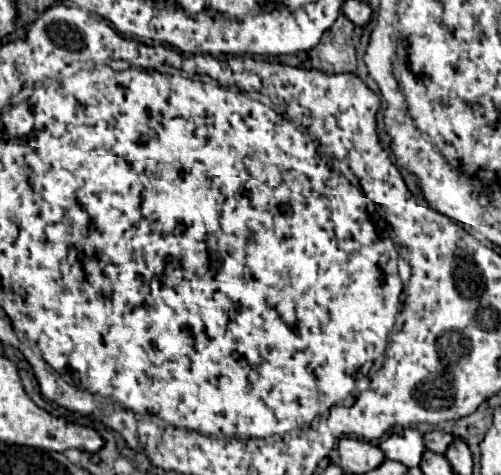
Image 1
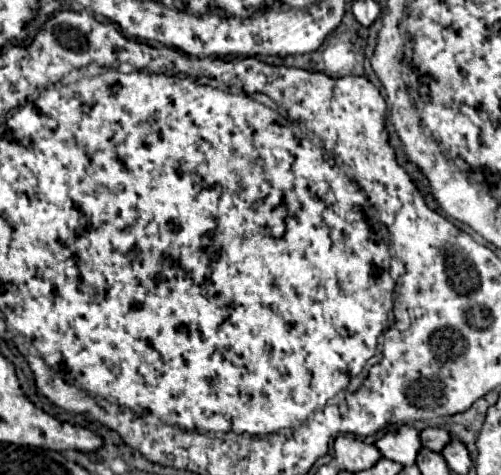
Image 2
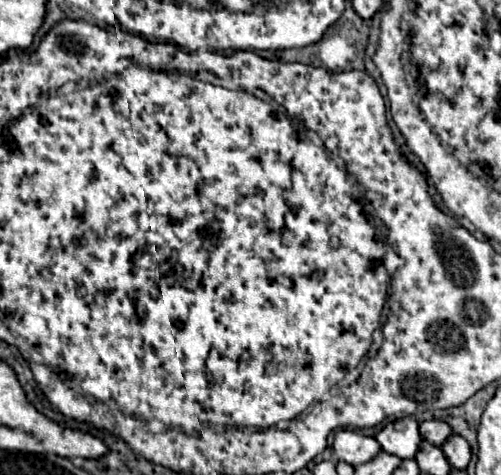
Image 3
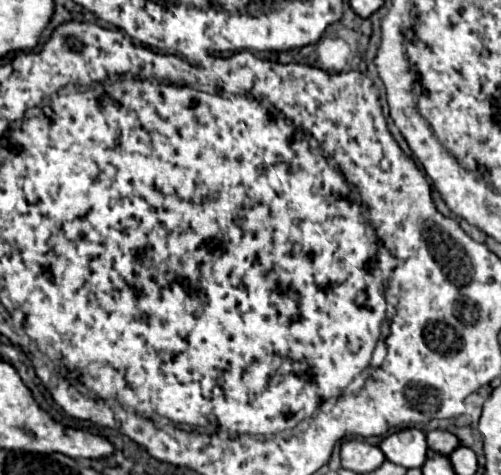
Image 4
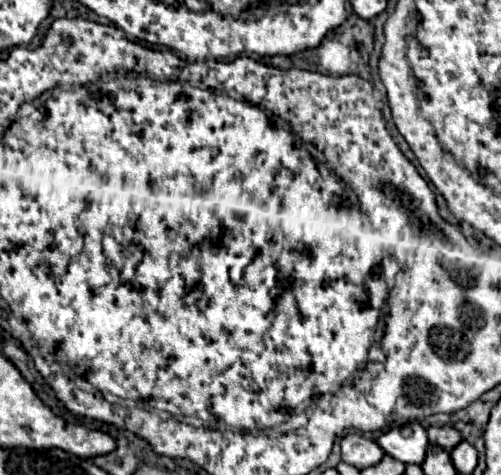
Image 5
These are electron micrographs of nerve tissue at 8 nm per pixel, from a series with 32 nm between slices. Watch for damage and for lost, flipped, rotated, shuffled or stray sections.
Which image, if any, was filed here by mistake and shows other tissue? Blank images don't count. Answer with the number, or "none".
none

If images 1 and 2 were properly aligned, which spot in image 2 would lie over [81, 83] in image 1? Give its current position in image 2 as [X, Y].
[86, 84]

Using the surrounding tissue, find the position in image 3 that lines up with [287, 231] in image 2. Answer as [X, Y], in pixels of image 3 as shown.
[286, 225]

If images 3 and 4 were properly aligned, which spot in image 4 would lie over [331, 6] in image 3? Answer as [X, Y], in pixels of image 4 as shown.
[328, 7]

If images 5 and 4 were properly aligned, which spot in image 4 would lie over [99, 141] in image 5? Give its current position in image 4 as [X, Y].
[106, 147]

